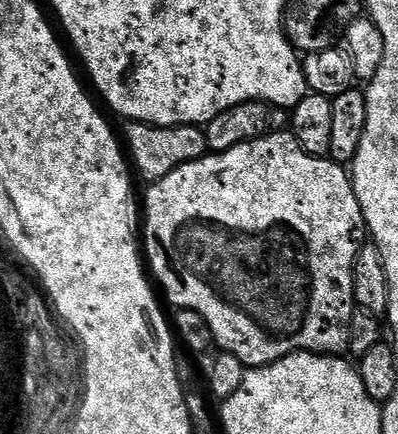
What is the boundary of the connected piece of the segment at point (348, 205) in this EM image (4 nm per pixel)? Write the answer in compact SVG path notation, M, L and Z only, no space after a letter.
M267 132L261 138L240 144L223 154L210 152L200 160L192 160L176 168L176 172L168 172L168 176L164 176L159 182L149 183L150 191L146 194L146 202L144 198L144 258L148 263L149 273L156 282L158 277L157 285L160 290L162 285L167 300L175 308L199 313L207 321L213 341L221 353L231 354L247 368L267 366L284 356L299 352L342 356L349 351L350 321L356 309L352 288L354 261L368 238L360 200L354 191L347 167L329 157L317 158L304 152L293 133L274 133Z

